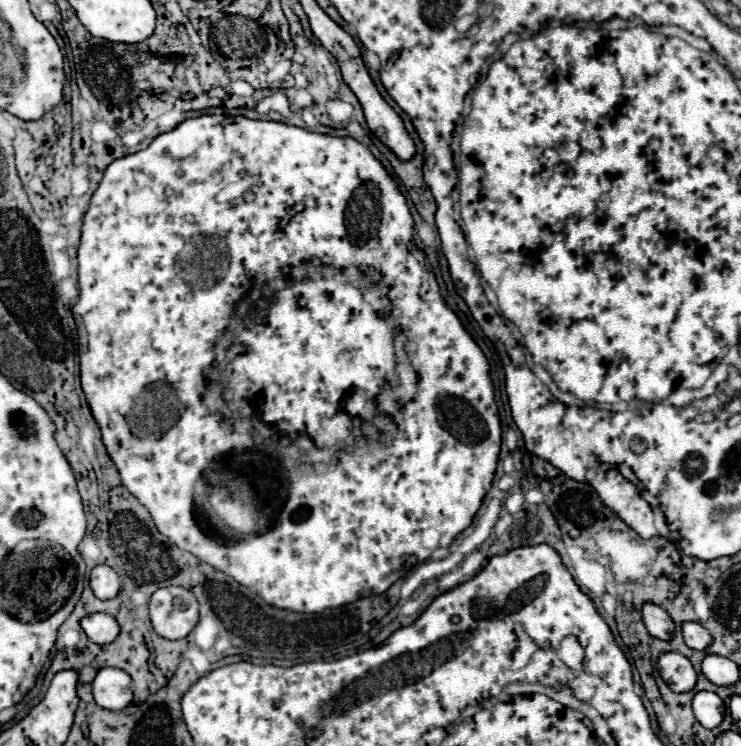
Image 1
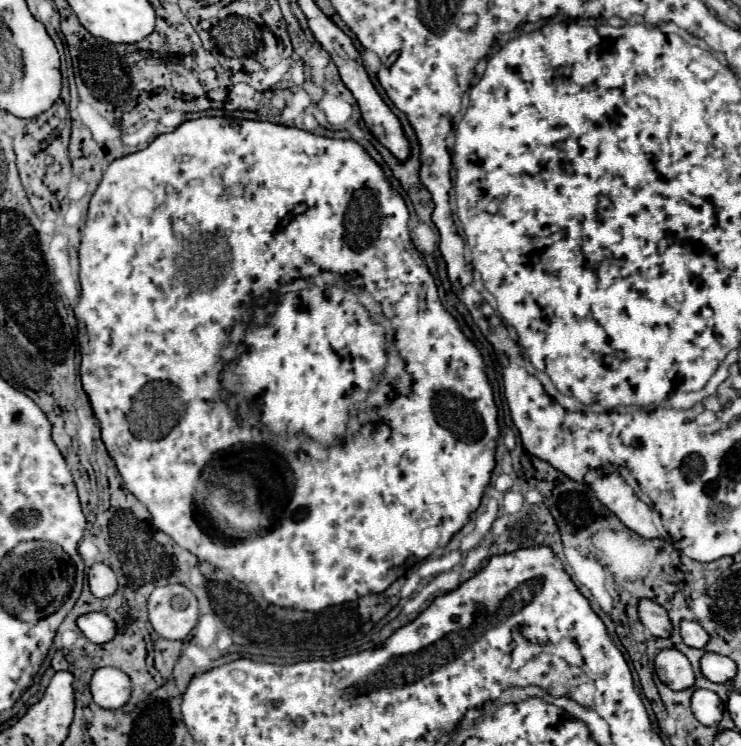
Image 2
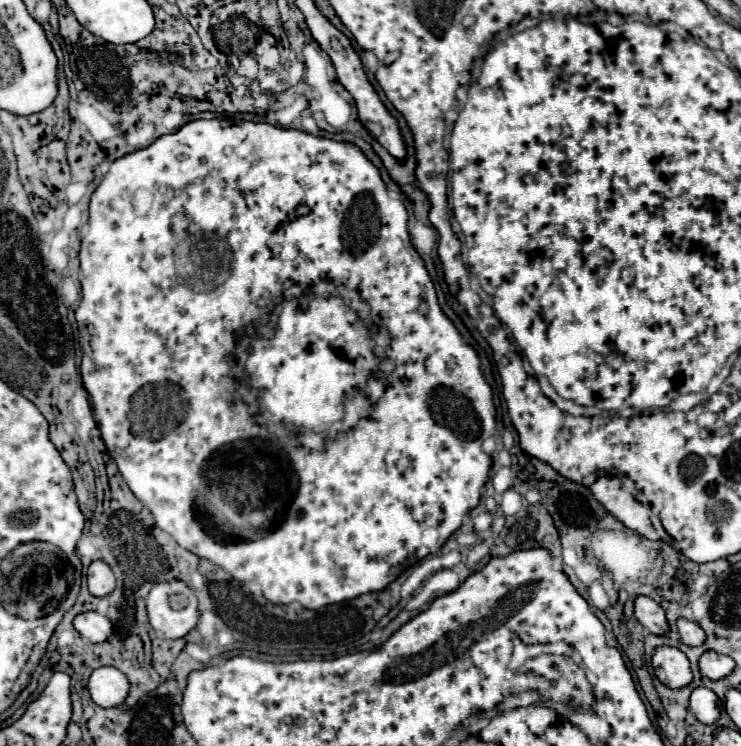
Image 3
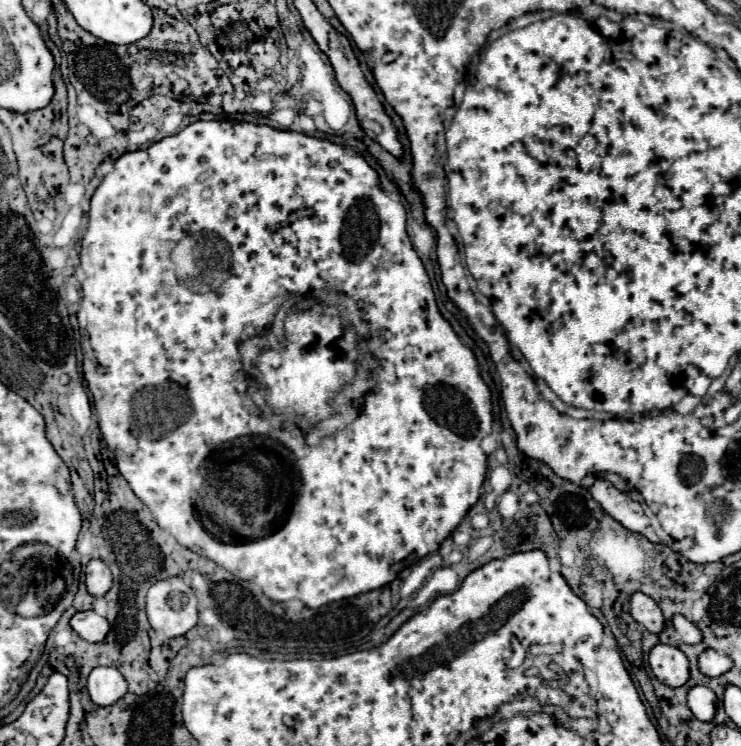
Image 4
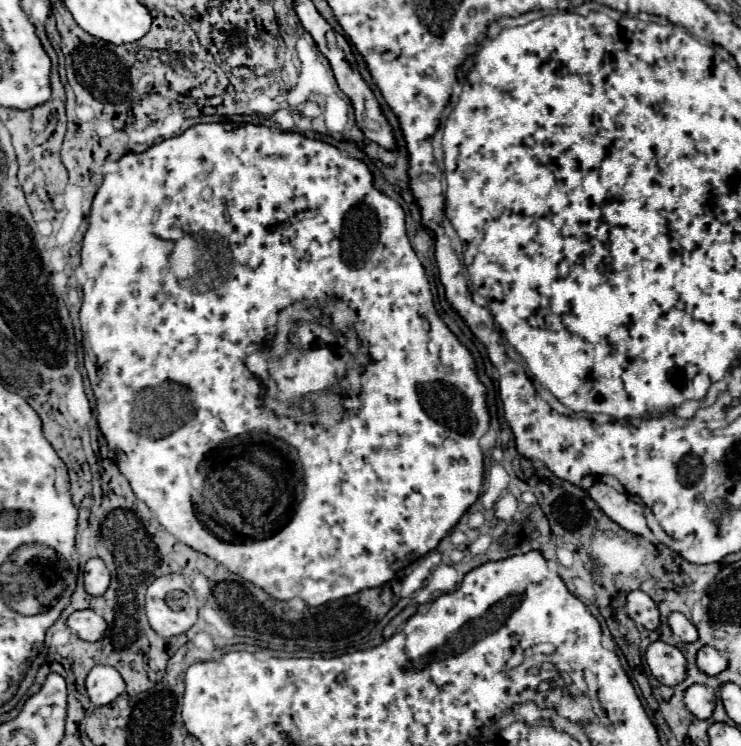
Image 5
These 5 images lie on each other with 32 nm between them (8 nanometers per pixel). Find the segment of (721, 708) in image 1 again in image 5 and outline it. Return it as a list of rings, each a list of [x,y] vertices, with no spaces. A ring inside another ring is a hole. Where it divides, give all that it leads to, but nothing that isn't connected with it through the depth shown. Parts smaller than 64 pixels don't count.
[[[694,684],[686,690],[684,702],[688,706],[688,710],[700,718],[700,720],[708,720],[714,712],[714,704],[716,704],[716,694],[712,688],[702,686],[702,684]]]

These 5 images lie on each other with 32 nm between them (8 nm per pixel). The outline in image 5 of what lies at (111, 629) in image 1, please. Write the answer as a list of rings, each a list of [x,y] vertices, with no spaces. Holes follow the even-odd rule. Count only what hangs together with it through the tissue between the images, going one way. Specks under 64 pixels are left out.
[[[78,610],[68,618],[68,628],[76,632],[82,640],[98,642],[102,640],[108,624],[102,616],[98,616],[94,610]]]

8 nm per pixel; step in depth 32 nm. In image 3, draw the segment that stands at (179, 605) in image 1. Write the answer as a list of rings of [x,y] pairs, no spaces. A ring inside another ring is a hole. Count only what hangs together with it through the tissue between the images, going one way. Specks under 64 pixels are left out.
[[[180,580],[156,584],[146,604],[150,626],[164,638],[184,638],[198,622],[196,596]]]

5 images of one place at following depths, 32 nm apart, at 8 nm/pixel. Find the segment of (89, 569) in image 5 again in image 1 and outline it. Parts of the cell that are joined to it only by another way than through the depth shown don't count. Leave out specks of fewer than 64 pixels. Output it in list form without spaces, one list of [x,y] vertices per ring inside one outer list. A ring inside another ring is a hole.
[[[96,566],[90,574],[90,588],[100,600],[110,600],[120,592],[120,578],[110,566]]]

